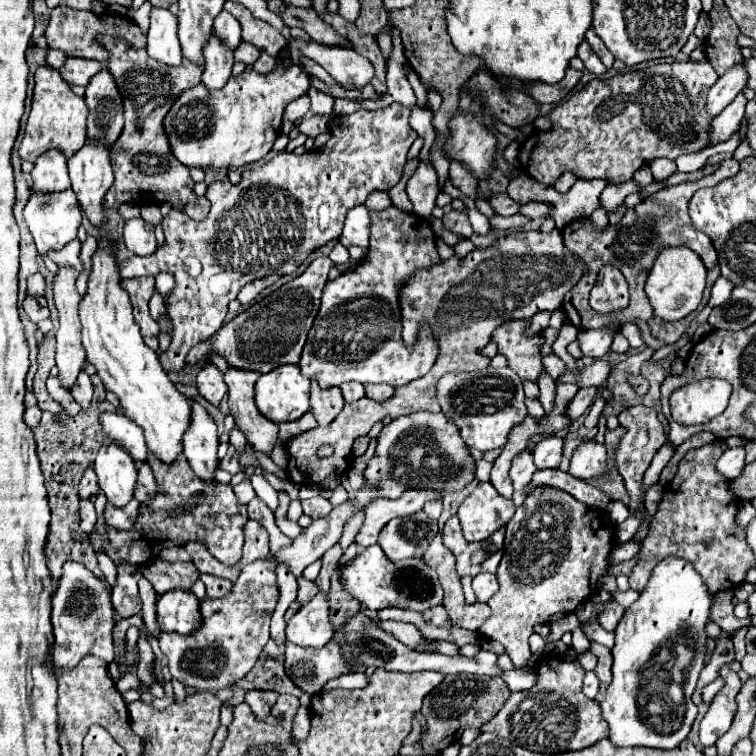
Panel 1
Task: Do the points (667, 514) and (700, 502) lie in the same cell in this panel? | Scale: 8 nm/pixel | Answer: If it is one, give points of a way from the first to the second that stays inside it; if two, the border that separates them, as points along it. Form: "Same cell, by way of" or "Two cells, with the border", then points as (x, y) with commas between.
Same cell, by way of (681, 498)

